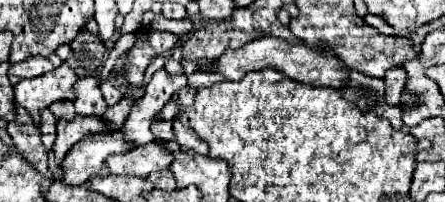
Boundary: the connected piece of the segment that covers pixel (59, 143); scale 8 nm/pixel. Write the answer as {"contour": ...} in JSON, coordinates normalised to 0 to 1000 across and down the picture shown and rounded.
{"contour":[[[173,579],[164,599],[142,599],[142,589],[128,599],[128,688],[119,718],[128,817],[137,817],[151,748],[173,698],[191,688],[200,658],[236,658],[236,649],[240,649],[240,619],[218,579]]]}

